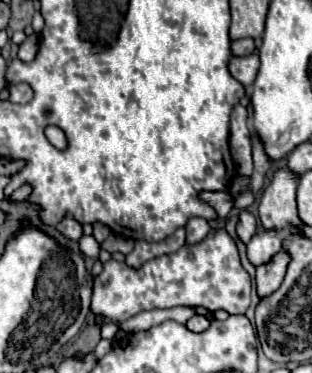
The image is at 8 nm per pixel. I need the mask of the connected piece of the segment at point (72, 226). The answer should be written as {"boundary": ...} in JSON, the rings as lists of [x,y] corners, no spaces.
{"boundary":[[[66,215],[56,227],[58,227],[64,235],[68,235],[70,239],[74,239],[74,241],[78,241],[78,239],[82,237],[82,225],[80,225],[76,219],[72,219],[70,215]]]}

